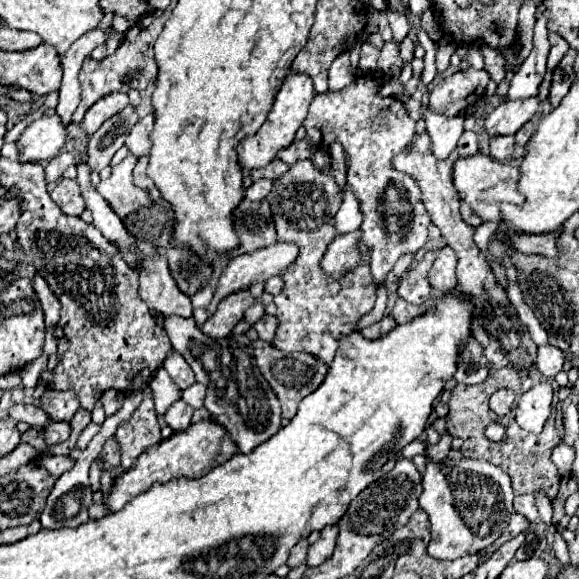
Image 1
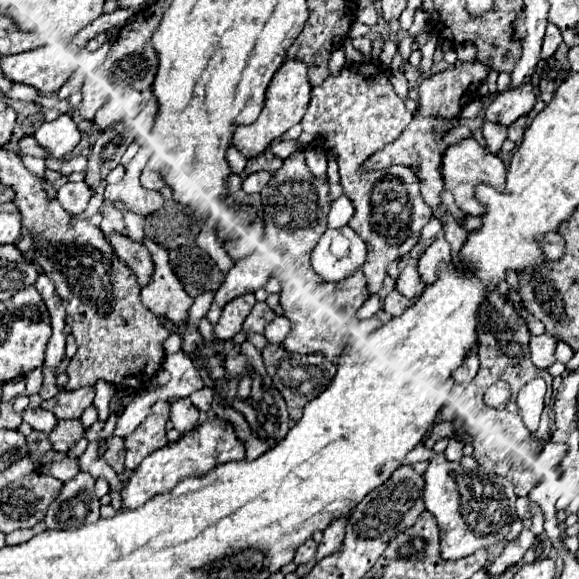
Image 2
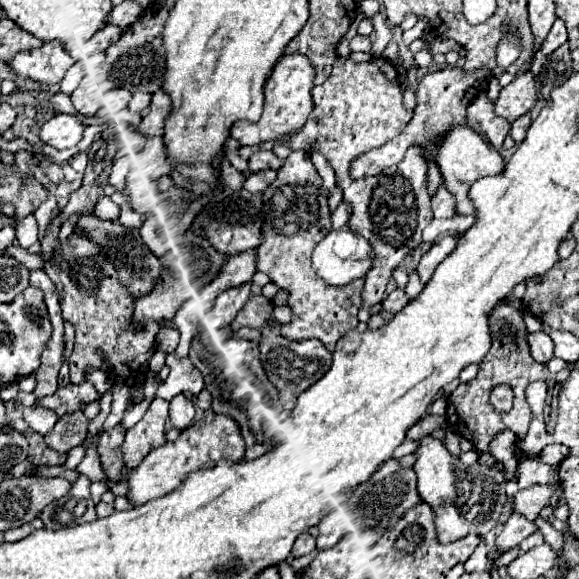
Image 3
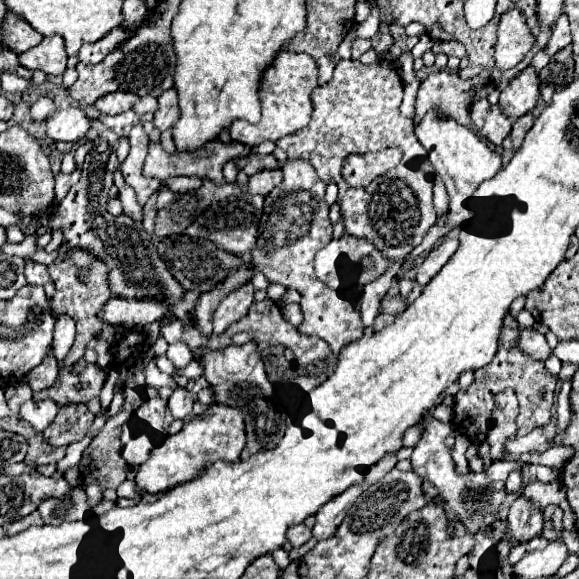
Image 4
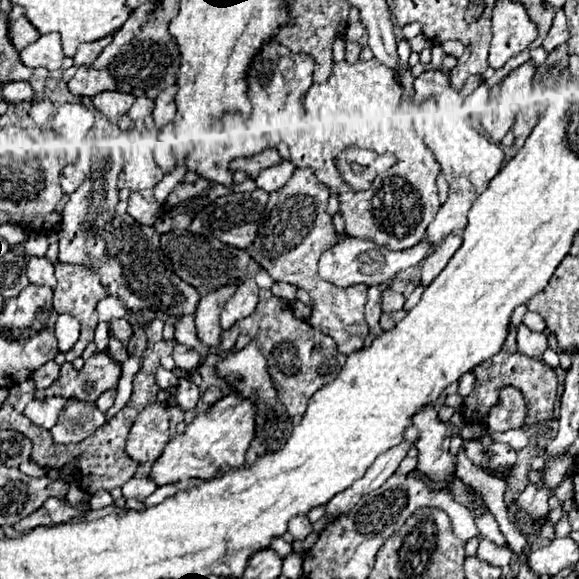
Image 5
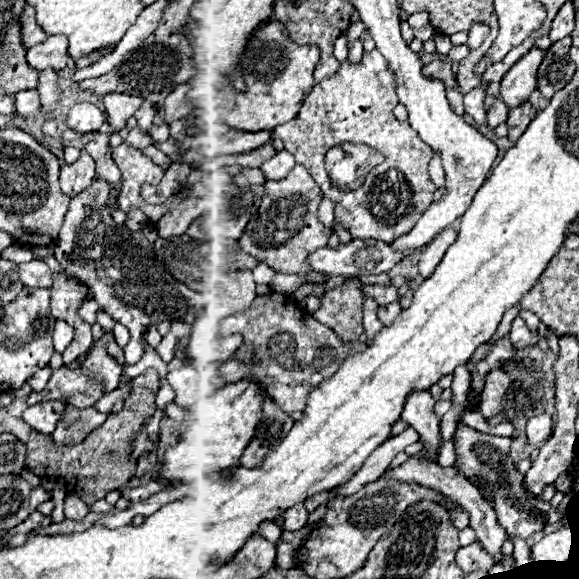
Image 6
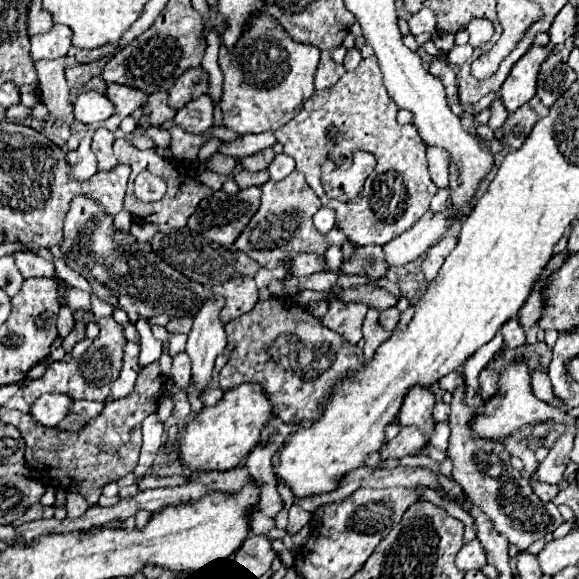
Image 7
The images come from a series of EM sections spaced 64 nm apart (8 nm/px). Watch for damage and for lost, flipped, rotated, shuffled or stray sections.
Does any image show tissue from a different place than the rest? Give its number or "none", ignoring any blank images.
none

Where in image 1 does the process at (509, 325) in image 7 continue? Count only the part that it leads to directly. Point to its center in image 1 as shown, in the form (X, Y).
(550, 361)

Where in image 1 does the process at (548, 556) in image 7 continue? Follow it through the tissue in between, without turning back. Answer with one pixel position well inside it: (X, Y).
(520, 577)

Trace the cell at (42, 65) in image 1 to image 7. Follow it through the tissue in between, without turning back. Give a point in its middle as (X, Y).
(55, 45)

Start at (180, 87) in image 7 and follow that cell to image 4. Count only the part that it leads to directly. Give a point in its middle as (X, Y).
(168, 112)

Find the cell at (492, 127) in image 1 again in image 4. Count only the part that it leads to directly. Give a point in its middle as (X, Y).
(519, 99)

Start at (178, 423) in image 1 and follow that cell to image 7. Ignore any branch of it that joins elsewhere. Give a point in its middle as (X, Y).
(182, 377)

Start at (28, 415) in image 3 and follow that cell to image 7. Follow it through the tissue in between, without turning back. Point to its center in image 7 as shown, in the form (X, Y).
(49, 410)

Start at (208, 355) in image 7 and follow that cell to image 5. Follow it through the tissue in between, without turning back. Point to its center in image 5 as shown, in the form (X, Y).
(208, 313)

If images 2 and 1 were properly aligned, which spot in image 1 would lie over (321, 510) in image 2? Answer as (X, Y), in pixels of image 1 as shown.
(316, 506)

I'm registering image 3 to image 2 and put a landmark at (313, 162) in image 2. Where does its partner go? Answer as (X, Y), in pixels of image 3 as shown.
(316, 162)

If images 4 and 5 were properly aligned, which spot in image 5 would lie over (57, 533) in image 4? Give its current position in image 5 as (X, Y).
(61, 533)

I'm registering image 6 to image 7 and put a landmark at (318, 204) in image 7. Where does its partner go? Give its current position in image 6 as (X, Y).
(318, 198)

